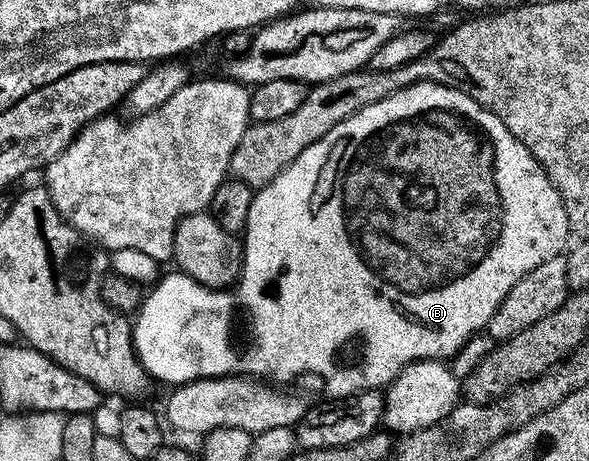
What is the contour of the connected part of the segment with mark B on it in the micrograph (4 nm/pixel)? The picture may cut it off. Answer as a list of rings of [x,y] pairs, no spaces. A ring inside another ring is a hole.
[[[416,83],[399,93],[395,93],[391,97],[387,97],[383,101],[375,101],[375,105],[367,105],[363,109],[359,109],[351,117],[339,121],[339,125],[335,125],[331,129],[331,133],[327,133],[327,137],[319,137],[319,141],[315,141],[315,145],[307,145],[307,149],[303,149],[303,153],[299,153],[299,157],[295,157],[295,161],[291,161],[291,165],[283,168],[268,185],[260,188],[254,194],[251,201],[251,213],[247,213],[247,225],[243,232],[242,268],[240,275],[232,286],[228,289],[217,290],[211,287],[204,287],[204,285],[200,284],[199,281],[193,280],[189,275],[182,273],[174,273],[175,275],[162,274],[152,288],[154,291],[150,295],[148,292],[142,298],[141,306],[135,315],[137,320],[135,318],[132,320],[133,347],[137,350],[137,360],[145,367],[145,371],[154,380],[158,379],[161,383],[169,383],[168,385],[190,383],[196,379],[219,379],[226,375],[256,377],[261,381],[274,379],[274,381],[269,381],[277,385],[285,385],[281,383],[289,383],[296,375],[305,375],[310,371],[313,375],[322,375],[325,378],[325,391],[329,394],[326,396],[330,400],[346,399],[348,395],[354,395],[360,391],[384,388],[392,383],[397,378],[397,375],[410,363],[421,360],[448,360],[472,335],[484,332],[488,328],[495,309],[499,309],[503,297],[507,297],[507,293],[511,293],[511,285],[515,285],[515,281],[519,281],[519,277],[531,273],[531,269],[535,269],[535,265],[543,265],[543,261],[551,261],[551,257],[562,254],[566,250],[565,242],[568,239],[571,239],[571,232],[569,230],[569,222],[567,221],[567,213],[563,209],[563,201],[559,197],[559,193],[551,185],[547,173],[537,164],[535,157],[531,157],[531,153],[527,148],[515,137],[511,137],[507,125],[503,125],[503,121],[499,121],[499,117],[495,117],[495,113],[483,109],[471,97],[467,97],[467,93],[463,93],[459,89],[451,89],[438,83]],[[345,339],[349,339],[349,355],[345,355],[345,351],[341,351],[341,347],[345,347]]]

